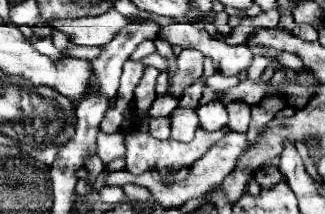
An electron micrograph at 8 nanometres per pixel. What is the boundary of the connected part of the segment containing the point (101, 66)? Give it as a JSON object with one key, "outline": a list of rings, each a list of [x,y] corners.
{"outline":[[[130,24],[122,32],[118,32],[110,44],[104,46],[100,58],[92,60],[92,66],[96,66],[96,74],[100,74],[100,86],[104,86],[104,94],[118,94],[122,64],[132,56],[140,42],[154,40],[156,32],[158,26]]]}

